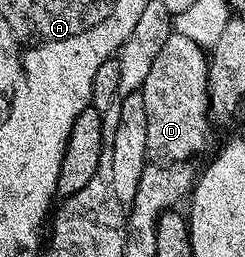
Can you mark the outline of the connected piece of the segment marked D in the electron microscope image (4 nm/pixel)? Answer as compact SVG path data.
M171 34L159 51L159 57L155 57L155 65L151 65L151 73L147 73L147 81L143 81L141 86L141 96L143 97L143 105L147 109L147 153L149 159L156 161L161 165L168 165L170 163L183 163L192 160L192 155L197 155L205 147L205 138L209 135L209 115L211 116L211 108L209 106L209 61L203 47L190 38Z

